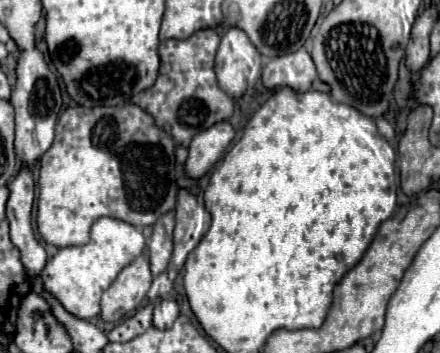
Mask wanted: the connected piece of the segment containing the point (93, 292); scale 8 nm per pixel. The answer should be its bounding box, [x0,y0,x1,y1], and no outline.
[42,217,144,319]

